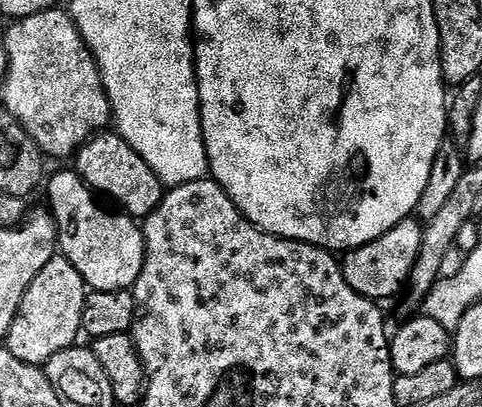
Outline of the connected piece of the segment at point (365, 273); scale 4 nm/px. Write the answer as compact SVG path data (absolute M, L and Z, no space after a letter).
M410 216L402 223L398 223L398 227L386 231L386 235L357 249L347 250L342 257L346 283L350 283L350 287L354 287L358 295L368 297L377 303L384 303L387 297L394 296L400 288L403 290L408 284L415 260L418 259L424 228L425 226L415 216Z

